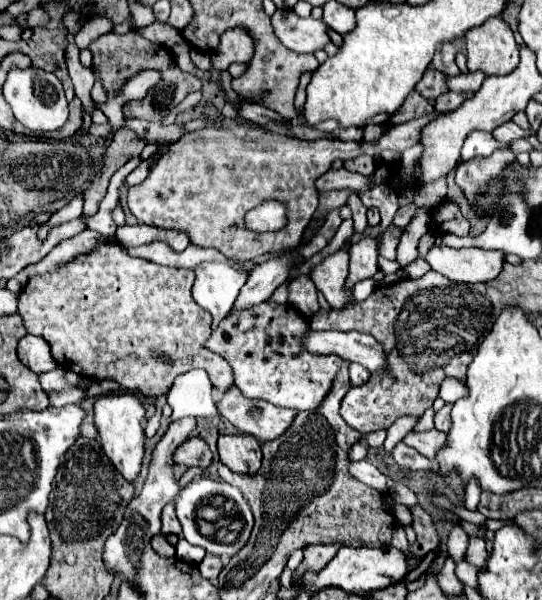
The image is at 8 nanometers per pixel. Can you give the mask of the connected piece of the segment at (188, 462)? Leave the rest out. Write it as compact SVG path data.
M188 438L184 444L178 446L178 452L174 452L174 464L178 466L208 468L210 462L212 462L212 452L202 438Z

